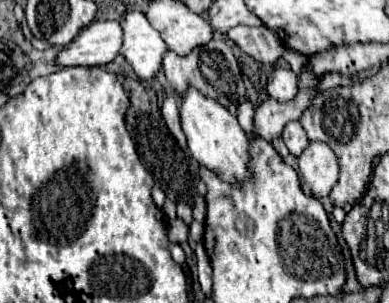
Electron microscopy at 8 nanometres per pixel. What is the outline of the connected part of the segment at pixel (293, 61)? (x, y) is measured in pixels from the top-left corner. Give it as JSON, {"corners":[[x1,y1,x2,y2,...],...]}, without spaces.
{"corners":[[286,49,284,51,284,59,288,61,288,65,292,69,304,69,308,65,308,57,302,55,302,53,298,53,298,51,294,51,294,49]]}

